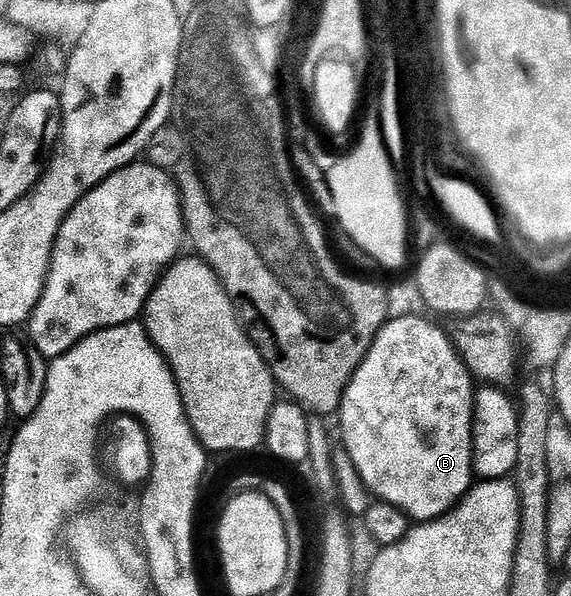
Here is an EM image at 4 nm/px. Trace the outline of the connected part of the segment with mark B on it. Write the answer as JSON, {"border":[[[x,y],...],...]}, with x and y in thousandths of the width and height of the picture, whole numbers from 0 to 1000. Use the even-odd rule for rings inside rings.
{"border":[[[704,529],[699,535],[685,534],[669,549],[667,559],[655,567],[651,586],[643,592],[641,604],[627,616],[627,624],[616,633],[606,658],[599,661],[599,737],[602,755],[613,763],[620,784],[641,815],[667,842],[694,847],[706,861],[716,864],[725,874],[758,874],[771,864],[779,864],[790,851],[807,839],[809,832],[823,822],[830,794],[830,664],[832,651],[827,648],[821,622],[816,621],[802,591],[795,586],[790,567],[772,555],[760,542],[746,535],[730,535],[725,529]]]}

